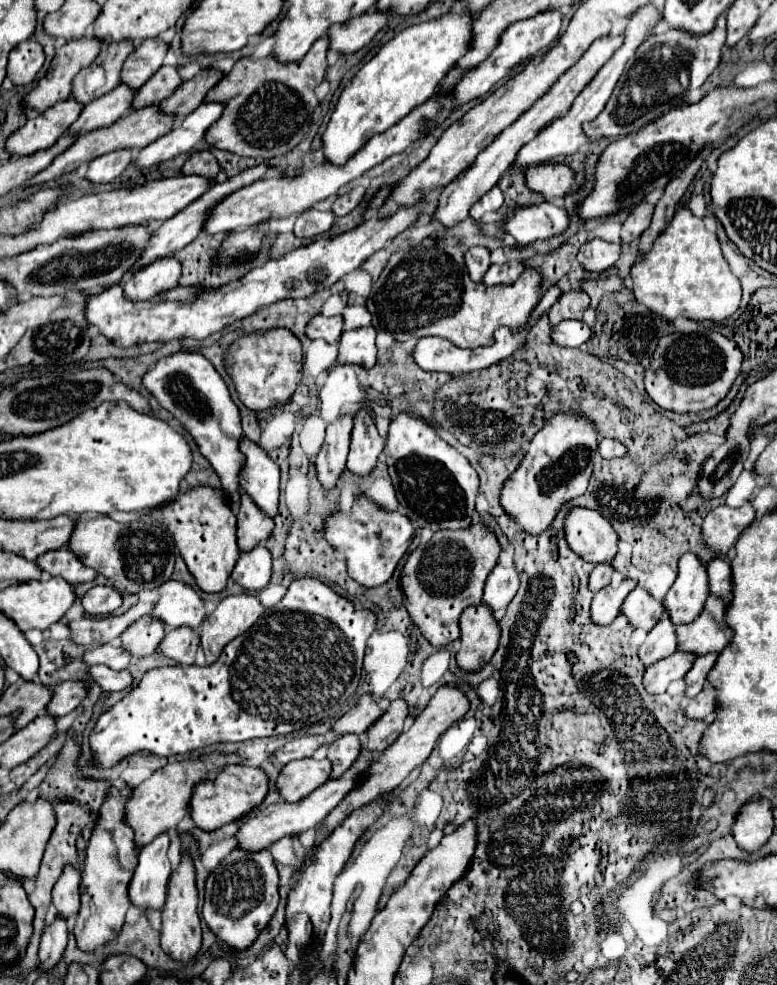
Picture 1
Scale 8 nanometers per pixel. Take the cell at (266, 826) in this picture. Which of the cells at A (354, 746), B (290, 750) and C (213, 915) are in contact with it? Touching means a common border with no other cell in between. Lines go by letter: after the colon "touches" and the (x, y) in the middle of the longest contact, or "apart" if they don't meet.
A: touches (345, 771)
B: apart
C: touches (251, 851)

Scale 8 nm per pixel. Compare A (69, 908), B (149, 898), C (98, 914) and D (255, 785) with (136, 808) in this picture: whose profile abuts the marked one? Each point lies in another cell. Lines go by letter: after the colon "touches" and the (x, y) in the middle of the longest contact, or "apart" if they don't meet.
A: apart
B: touches (154, 838)
C: touches (129, 826)
D: touches (207, 779)

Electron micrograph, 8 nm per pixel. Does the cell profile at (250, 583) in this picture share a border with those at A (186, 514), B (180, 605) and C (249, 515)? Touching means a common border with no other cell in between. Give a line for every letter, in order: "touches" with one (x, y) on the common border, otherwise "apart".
A: touches (234, 566)
B: apart
C: touches (252, 549)

